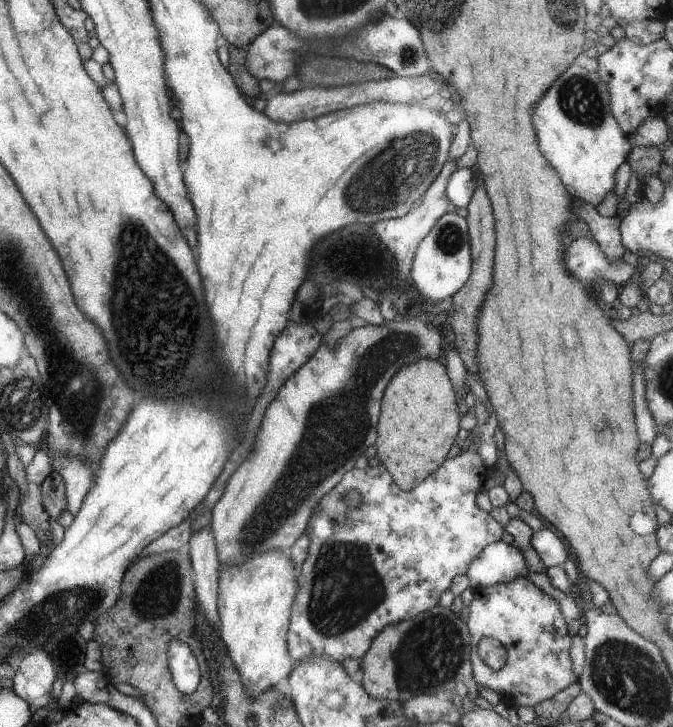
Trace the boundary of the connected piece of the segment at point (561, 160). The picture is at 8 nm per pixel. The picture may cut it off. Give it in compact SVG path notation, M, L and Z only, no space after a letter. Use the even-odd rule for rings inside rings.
M569 65L535 106L533 126L539 152L559 174L559 180L571 199L581 200L597 208L605 194L613 190L615 170L626 161L632 148L627 136L613 120L609 92L601 82L599 73L579 65Z

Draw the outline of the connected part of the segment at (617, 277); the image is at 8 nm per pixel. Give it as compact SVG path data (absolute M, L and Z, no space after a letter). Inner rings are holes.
M576 238L566 248L565 266L579 282L591 284L595 280L609 280L621 287L631 279L636 269L623 258L613 262L607 260L594 239Z

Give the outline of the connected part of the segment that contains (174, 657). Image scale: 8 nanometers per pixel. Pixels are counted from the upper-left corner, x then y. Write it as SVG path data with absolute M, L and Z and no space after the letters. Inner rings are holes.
M169 640L167 662L171 680L179 692L189 694L197 691L199 667L191 648L179 640Z

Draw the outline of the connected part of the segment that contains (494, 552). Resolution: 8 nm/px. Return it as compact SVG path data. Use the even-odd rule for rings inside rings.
M497 541L481 550L473 562L467 566L467 576L473 589L491 584L505 584L521 573L521 554L519 548Z

